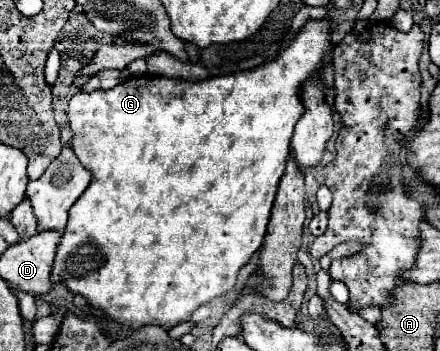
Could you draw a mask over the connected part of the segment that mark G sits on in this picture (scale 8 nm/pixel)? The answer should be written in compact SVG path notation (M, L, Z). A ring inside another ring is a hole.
M310 19L300 27L300 31L294 35L294 39L288 43L286 49L282 49L274 59L270 59L266 65L260 65L250 71L238 71L232 75L218 75L204 81L182 81L182 79L170 79L170 77L130 77L128 81L120 83L118 87L110 91L92 91L92 93L76 93L70 99L68 117L74 131L72 149L80 163L92 173L90 185L80 195L80 199L74 203L70 211L68 225L64 229L62 241L58 245L56 261L52 267L54 275L60 275L62 283L74 291L86 297L86 301L92 307L102 309L110 319L114 319L118 325L130 325L130 327L142 327L142 325L162 325L162 327L174 327L182 321L186 321L192 311L210 299L218 295L226 295L234 289L238 271L250 261L250 257L262 247L266 225L270 219L270 209L274 203L274 195L278 189L278 181L284 175L286 159L290 155L290 141L294 133L294 125L304 113L302 105L302 85L304 81L320 75L324 67L328 65L328 55L332 55L332 19Z

